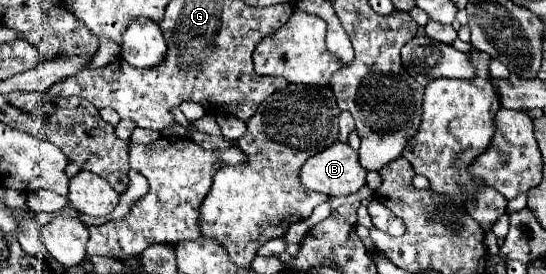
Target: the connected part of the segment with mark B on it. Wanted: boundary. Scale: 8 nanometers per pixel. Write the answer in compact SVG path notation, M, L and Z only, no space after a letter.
M341 141L333 143L331 147L323 149L321 153L315 153L301 167L301 181L305 183L305 187L319 191L319 193L333 195L333 197L357 193L365 185L365 177L367 177L367 171L359 165L359 153L355 149L351 149L349 143L341 143Z

